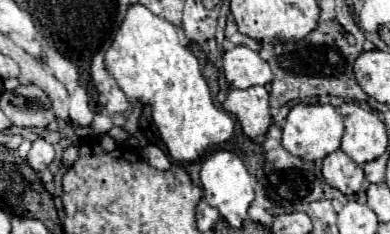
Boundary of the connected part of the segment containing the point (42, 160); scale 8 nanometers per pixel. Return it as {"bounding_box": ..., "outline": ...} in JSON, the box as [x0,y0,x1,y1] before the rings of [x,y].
{"bounding_box":[26,139,54,171],"outline":[[[44,139],[32,141],[32,147],[28,151],[26,161],[28,161],[28,165],[34,171],[42,171],[42,169],[46,169],[54,161],[54,147],[48,141],[44,141]]]}

